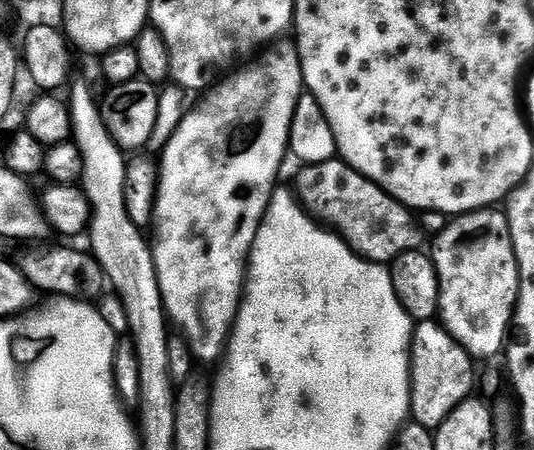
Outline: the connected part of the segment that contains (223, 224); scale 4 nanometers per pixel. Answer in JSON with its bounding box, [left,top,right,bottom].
[153,42,305,361]

